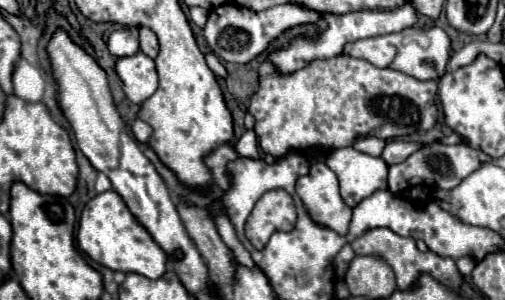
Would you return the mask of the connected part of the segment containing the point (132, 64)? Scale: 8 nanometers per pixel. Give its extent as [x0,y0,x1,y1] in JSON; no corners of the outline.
[116,52,158,104]

